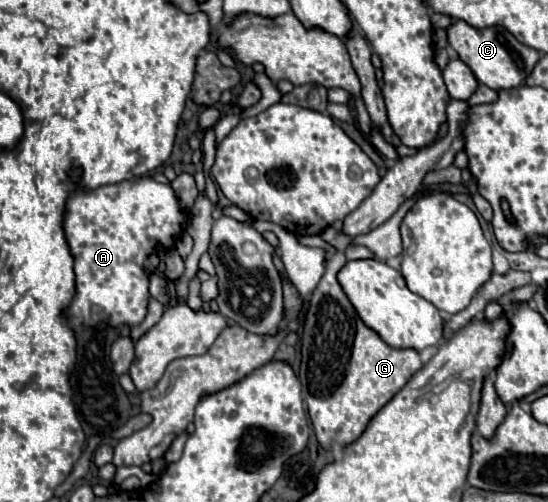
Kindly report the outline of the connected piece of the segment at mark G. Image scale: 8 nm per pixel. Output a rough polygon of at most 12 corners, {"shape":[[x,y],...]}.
{"shape":[[333,251],[301,333],[317,441],[349,445],[423,367],[369,329]]}

